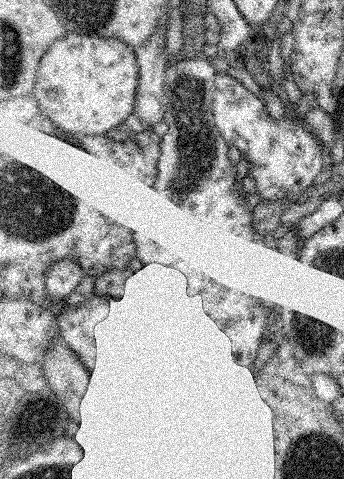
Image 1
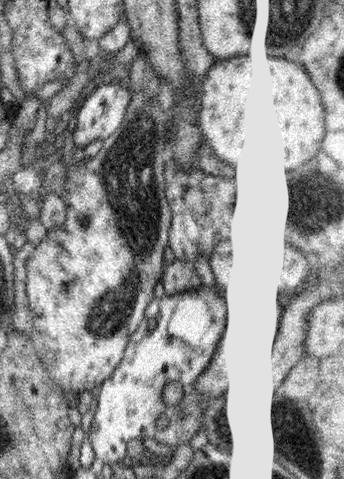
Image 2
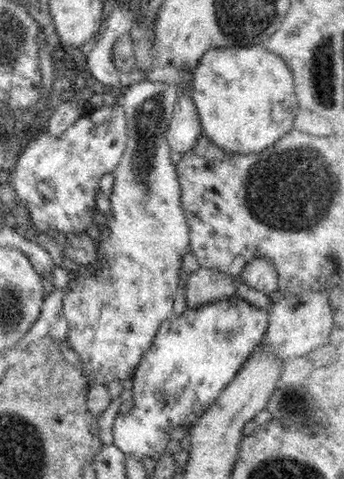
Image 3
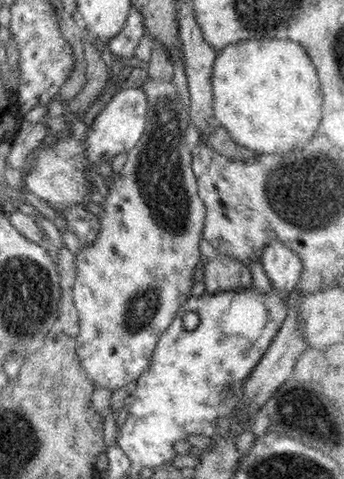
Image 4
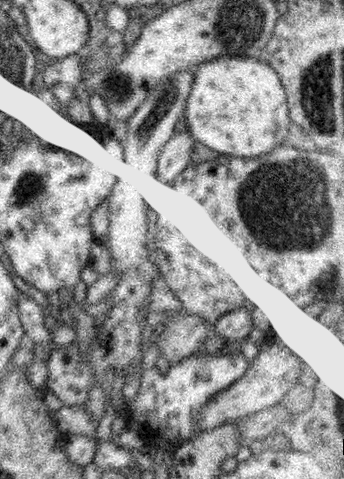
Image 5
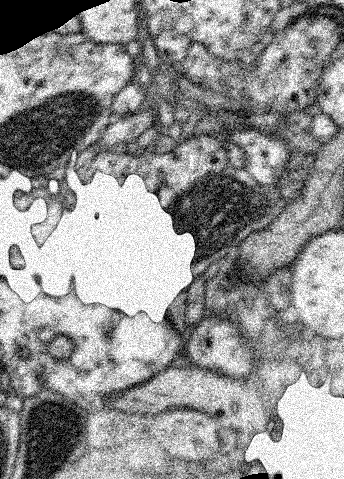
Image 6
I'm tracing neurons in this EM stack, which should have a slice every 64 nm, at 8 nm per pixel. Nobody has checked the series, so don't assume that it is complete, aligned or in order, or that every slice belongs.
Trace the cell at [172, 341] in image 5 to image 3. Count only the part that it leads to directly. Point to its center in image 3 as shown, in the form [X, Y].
[205, 287]

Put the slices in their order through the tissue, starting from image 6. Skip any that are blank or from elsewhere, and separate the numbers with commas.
6, 2, 4, 1, 3, 5

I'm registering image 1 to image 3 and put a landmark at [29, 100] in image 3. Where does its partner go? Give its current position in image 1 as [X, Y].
[305, 79]

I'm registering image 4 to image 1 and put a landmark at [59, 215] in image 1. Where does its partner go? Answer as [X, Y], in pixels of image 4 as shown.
[279, 203]

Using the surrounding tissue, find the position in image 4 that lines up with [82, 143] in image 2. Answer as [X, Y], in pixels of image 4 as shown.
[106, 151]

